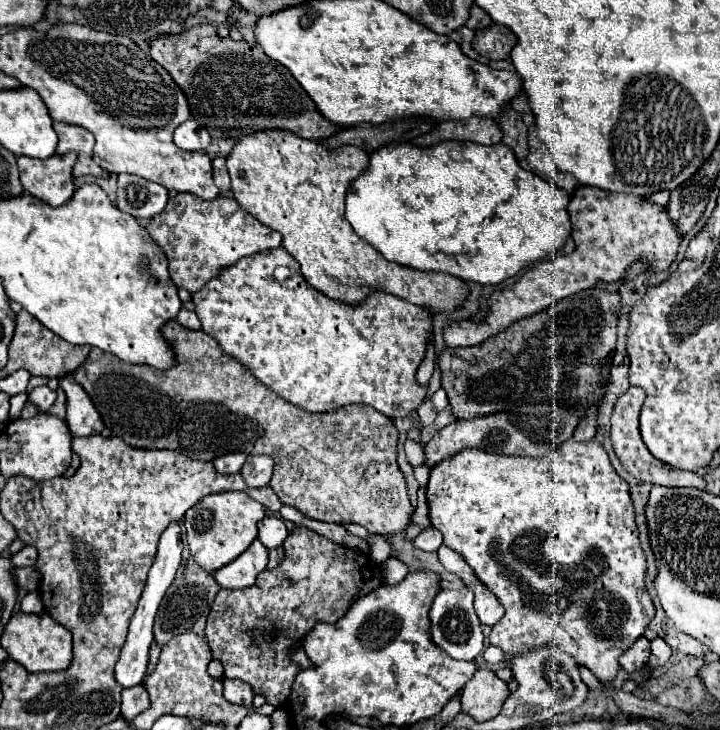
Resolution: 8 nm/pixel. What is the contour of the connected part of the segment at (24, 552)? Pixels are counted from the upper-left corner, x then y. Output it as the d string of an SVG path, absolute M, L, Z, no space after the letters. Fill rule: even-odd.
M24 546L20 552L12 554L12 560L14 560L14 566L34 566L36 564L36 558L38 558L38 550L34 546Z

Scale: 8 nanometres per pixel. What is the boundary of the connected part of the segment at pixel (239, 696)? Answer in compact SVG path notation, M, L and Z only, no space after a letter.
M222 678L224 684L224 698L232 704L242 704L242 706L252 706L252 698L254 692L248 684L244 684L242 680L230 680L230 678Z

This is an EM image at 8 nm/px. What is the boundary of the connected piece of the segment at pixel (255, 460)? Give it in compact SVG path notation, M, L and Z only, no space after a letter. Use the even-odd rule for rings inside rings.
M248 456L242 470L240 470L244 480L248 480L250 468L252 468L252 488L260 488L270 482L274 460L270 456Z

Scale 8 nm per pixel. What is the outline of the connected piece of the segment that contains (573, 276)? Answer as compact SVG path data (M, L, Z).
M578 186L568 204L568 214L572 220L576 250L572 254L540 262L526 270L514 286L496 290L490 298L490 314L484 324L466 320L454 322L444 330L448 346L476 346L522 316L532 316L556 300L594 288L598 280L608 284L622 282L626 278L626 270L634 262L642 260L648 264L650 272L662 272L676 260L682 234L668 216L666 206L658 206L634 194L614 194L594 186Z

